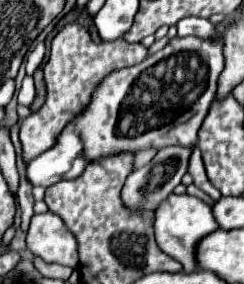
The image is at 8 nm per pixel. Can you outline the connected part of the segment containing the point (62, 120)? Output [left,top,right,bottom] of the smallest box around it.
[19,23,147,163]

